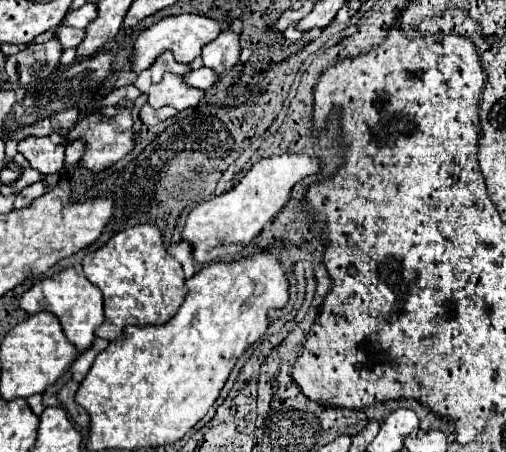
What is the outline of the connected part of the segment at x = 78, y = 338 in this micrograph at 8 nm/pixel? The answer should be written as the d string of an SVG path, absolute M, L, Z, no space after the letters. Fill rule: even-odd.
M68 267L50 279L42 279L34 283L22 297L20 297L20 309L27 314L35 314L40 311L50 311L54 313L62 329L80 351L86 351L90 343L94 341L94 329L104 321L104 311L102 311L102 291L92 285L82 273L78 273L74 267Z

